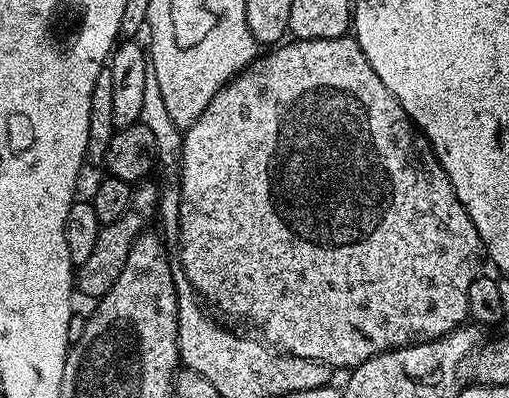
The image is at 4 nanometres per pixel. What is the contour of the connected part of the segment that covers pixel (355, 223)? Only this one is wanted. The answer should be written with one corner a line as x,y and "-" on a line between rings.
347,35
336,39
312,39
311,41
290,39
277,47
271,48
267,53
270,53
267,57
265,55
259,56
250,65
246,66
233,81
223,85
221,91
210,100
208,107
204,107
204,111
198,116
197,121
193,121
182,133
182,202
179,205
180,219
178,220
176,234
176,240
182,244
182,250
179,251
178,257
176,253
176,261
180,266
181,276
194,288
194,292
207,306
215,305
222,313
234,312
238,317
246,317
248,324
255,325
262,332
260,337
265,344
275,350
289,353
291,357
303,357
304,359
319,361
330,366
331,370
334,371
338,371
338,369
343,369
343,371
352,370
370,357
380,355
389,349
399,349
405,345
419,345
425,341
435,341
441,337
447,337
453,329
459,328
470,316
468,311
468,287
472,287
472,283
480,275
481,269
478,268
481,267
482,261
484,265
484,250
480,235
476,231
468,211
464,211
460,199
456,199
456,191
452,187
444,167
440,167
433,148
426,143
418,145
419,138
416,136
414,122
410,120
410,116
406,114
404,107
400,107
400,103
392,95
392,91
388,91
388,87
384,87
384,83
380,83
380,75
376,75
376,71
372,71
372,63
368,63
364,51
353,36

